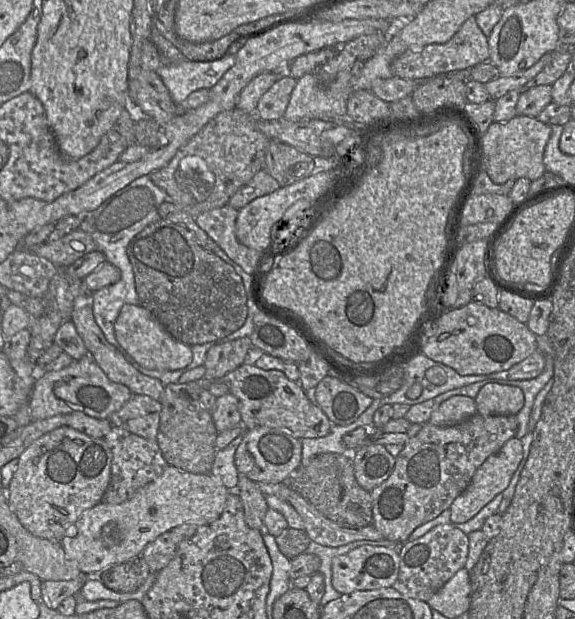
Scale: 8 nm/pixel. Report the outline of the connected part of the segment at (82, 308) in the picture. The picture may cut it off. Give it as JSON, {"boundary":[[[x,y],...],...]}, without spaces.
{"boundary":[[[84,293],[75,300],[70,321],[74,324],[88,353],[92,355],[97,365],[112,382],[125,385],[134,395],[146,395],[154,400],[160,401],[165,386],[160,380],[146,376],[136,370],[125,357],[106,340],[103,332],[95,321],[89,293]]]}

